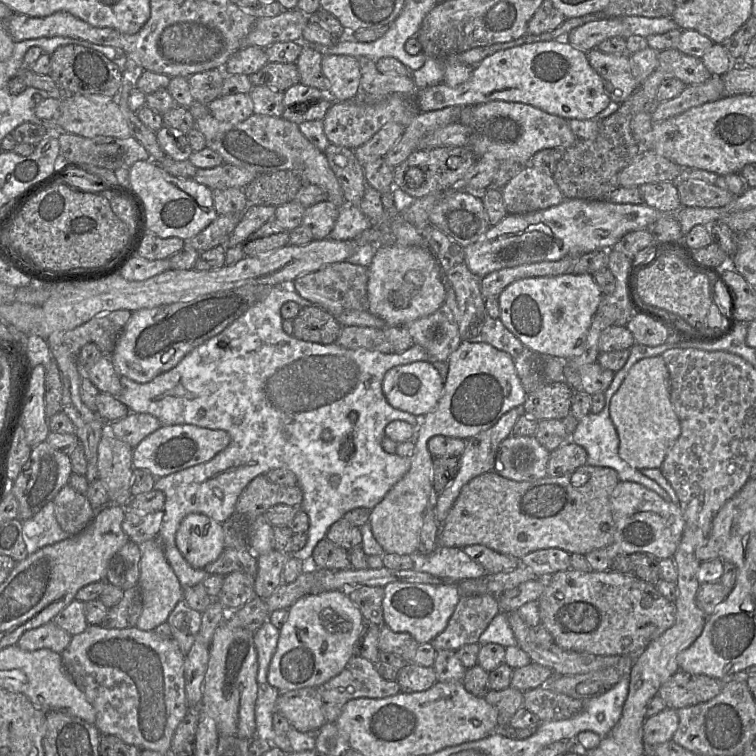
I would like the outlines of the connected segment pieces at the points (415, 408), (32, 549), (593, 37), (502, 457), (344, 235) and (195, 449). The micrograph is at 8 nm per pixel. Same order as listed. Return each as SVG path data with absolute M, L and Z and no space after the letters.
M430 361L402 364L388 370L382 391L388 403L415 416L432 411L444 390L438 370Z
M52 501L47 503L32 518L24 520L22 522L22 530L23 530L23 539L29 555L35 553L37 550L45 546L52 545L57 542L68 539L71 536L75 536L70 535L60 527L54 514L54 503Z
M619 17L603 18L590 21L571 30L567 41L572 46L588 52L595 49L601 42L612 37L626 39L633 35L630 28Z
M511 434L497 450L493 471L516 482L535 481L547 476L549 455L535 436Z
M345 201L339 207L339 215L329 238L352 240L371 226L372 221L362 212L359 206Z
M190 424L163 425L133 448L133 466L148 470L156 478L164 477L205 463L223 451L231 442L225 430L212 430Z

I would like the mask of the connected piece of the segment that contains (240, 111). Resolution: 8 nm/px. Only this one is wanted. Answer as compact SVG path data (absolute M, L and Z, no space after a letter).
M243 93L220 95L207 107L213 117L225 122L241 122L254 113L250 97Z

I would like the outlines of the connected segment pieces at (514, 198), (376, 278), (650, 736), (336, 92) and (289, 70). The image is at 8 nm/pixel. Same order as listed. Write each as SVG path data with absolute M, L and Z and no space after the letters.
M525 165L500 190L508 214L537 212L564 199L553 177L530 165Z
M397 243L381 244L376 248L368 266L367 295L369 312L385 321L388 326L406 326L438 310L446 299L443 272L440 264L427 246L402 246Z
M666 708L660 713L646 718L643 723L643 741L646 747L652 748L657 744L672 739L678 728L679 717L676 709Z
M325 54L321 61L322 71L330 83L329 97L345 102L354 99L360 91L358 58L349 55Z
M268 62L249 78L253 86L266 86L280 92L300 83L296 63Z

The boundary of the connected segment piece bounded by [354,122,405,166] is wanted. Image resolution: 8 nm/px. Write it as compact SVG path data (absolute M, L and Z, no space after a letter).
M395 122L385 124L368 142L354 150L360 164L363 166L379 157L384 157L399 141L404 128Z

